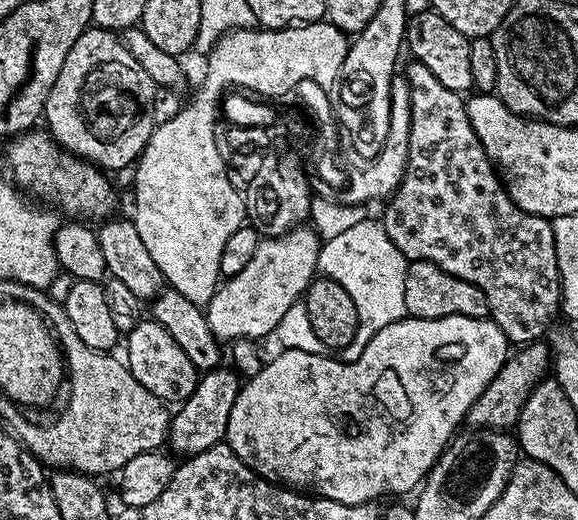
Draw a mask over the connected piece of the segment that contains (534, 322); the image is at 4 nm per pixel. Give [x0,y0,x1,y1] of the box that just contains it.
[382,60,560,347]

